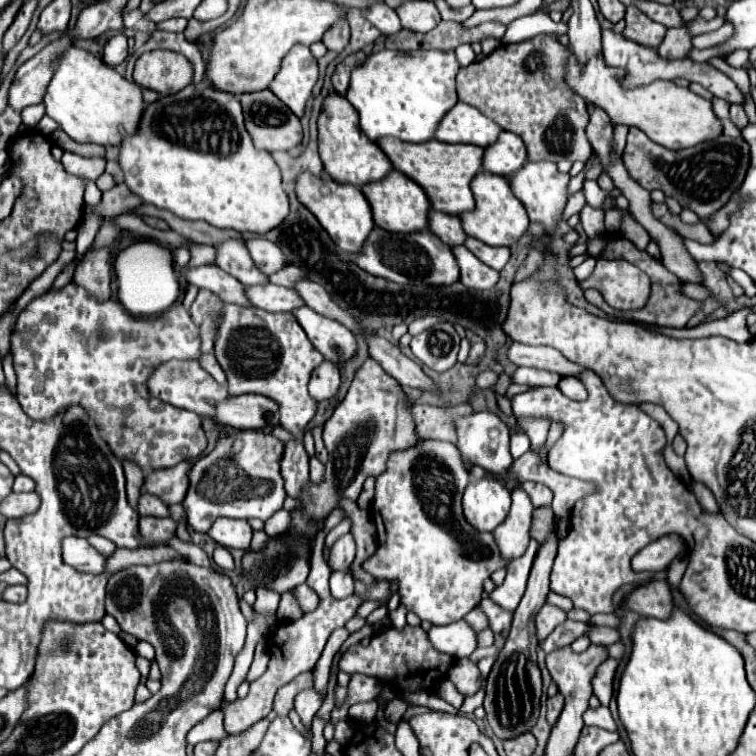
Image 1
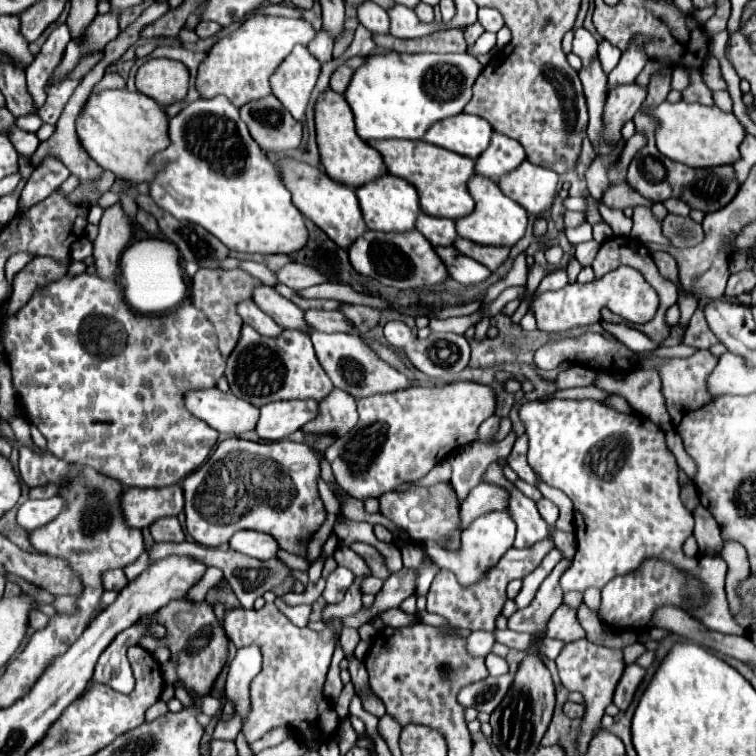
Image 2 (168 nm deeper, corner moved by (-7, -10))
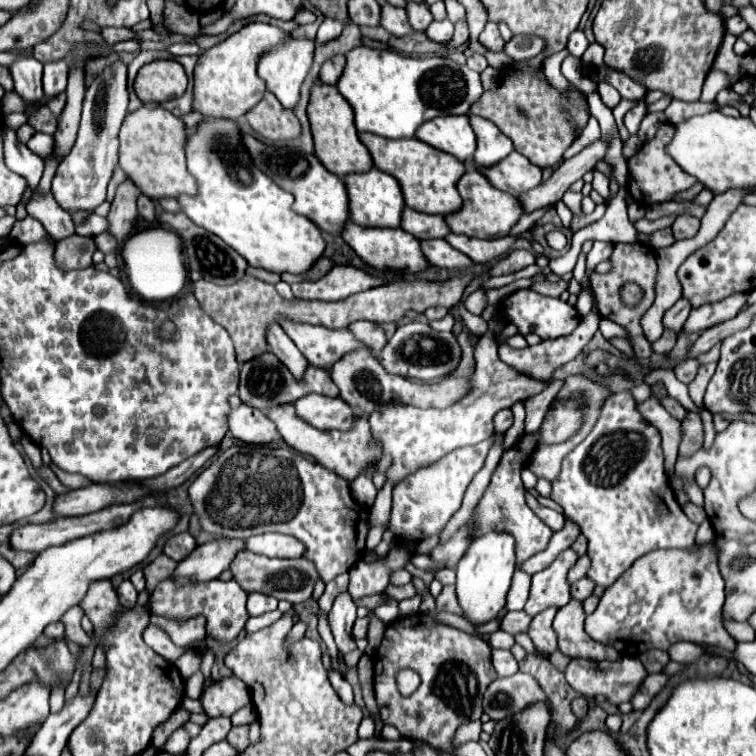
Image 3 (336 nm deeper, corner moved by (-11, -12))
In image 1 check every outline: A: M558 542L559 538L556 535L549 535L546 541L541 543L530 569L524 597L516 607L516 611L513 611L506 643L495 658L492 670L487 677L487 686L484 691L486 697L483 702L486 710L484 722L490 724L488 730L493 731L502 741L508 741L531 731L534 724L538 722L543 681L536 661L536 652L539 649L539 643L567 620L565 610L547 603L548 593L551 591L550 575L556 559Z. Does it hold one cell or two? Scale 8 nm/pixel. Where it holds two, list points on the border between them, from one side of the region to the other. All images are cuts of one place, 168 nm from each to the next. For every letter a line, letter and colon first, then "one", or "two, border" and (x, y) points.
A: two, border (546, 602), (539, 610), (534, 622), (535, 633), (539, 642)

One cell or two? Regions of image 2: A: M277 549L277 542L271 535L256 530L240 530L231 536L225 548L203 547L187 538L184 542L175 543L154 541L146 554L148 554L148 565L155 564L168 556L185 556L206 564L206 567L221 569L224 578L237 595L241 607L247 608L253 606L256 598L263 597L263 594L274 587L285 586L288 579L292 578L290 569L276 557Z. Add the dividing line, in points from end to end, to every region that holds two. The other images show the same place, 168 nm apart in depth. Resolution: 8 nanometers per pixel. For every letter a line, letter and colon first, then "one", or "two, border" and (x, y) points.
A: two, border (226, 547), (261, 560), (275, 557)

